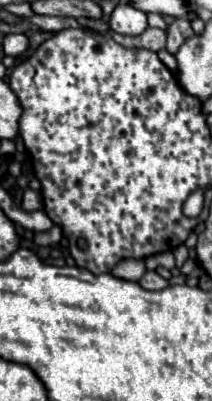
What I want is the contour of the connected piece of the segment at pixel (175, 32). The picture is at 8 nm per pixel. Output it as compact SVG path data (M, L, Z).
M176 18L170 28L168 28L168 44L166 50L170 54L176 54L178 48L182 46L184 40L188 40L194 34L194 30L190 28L190 20L188 18Z

